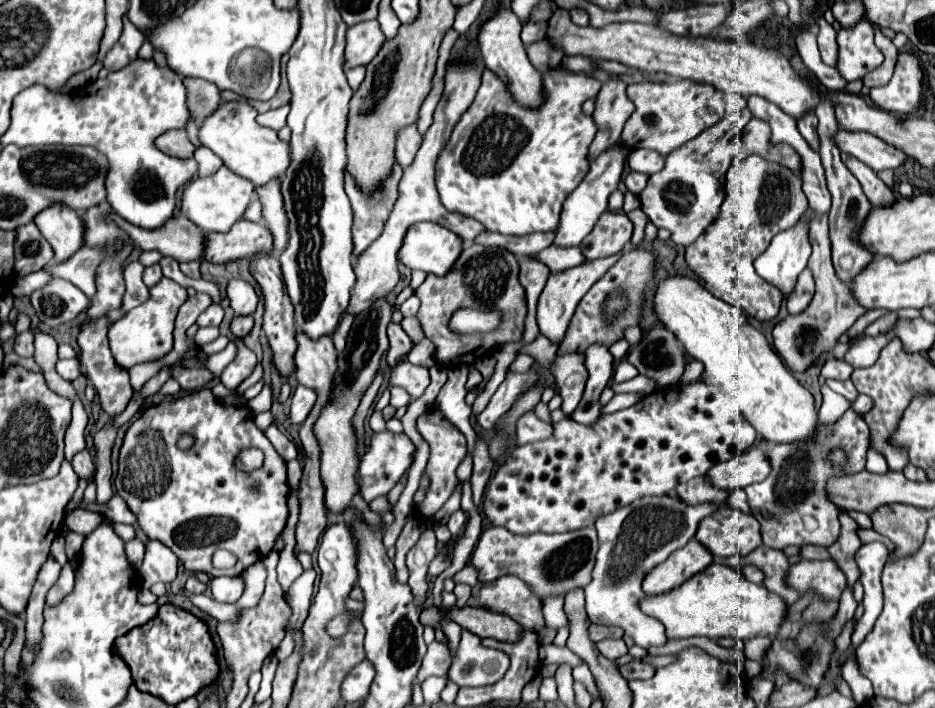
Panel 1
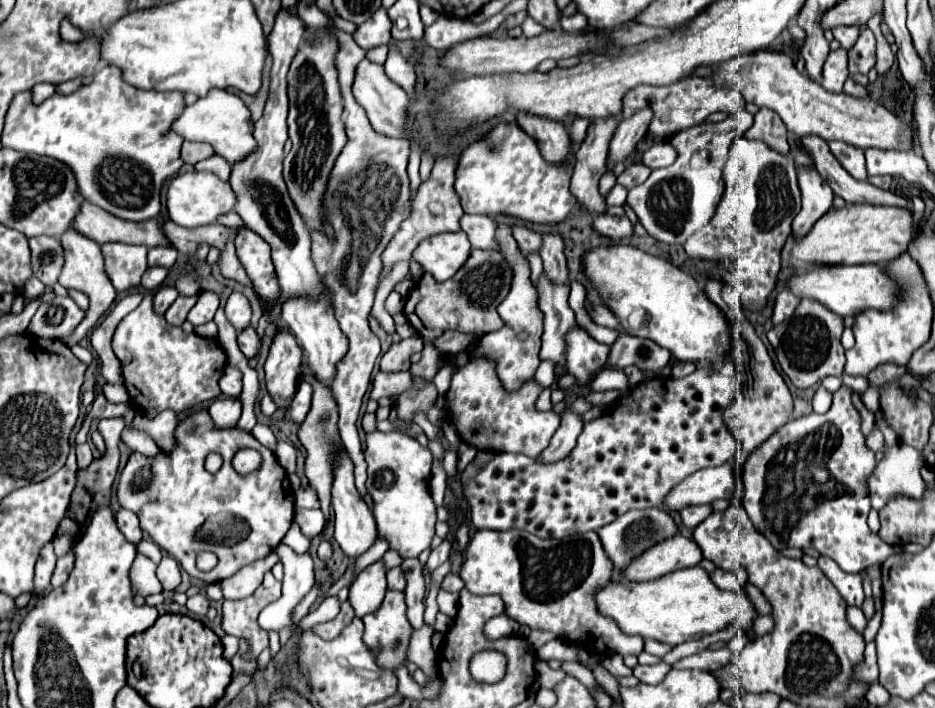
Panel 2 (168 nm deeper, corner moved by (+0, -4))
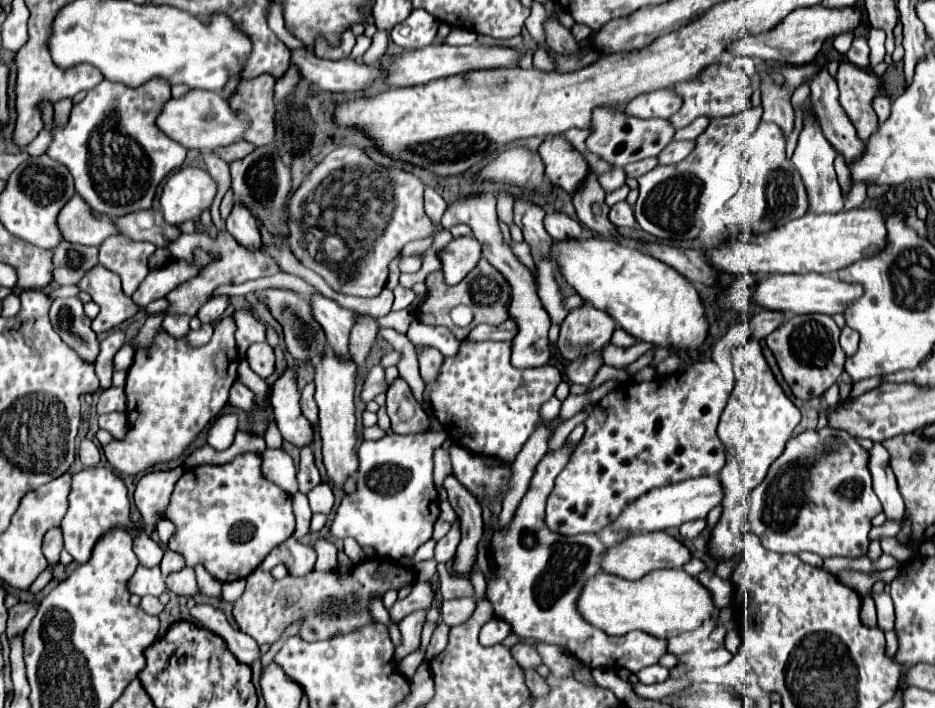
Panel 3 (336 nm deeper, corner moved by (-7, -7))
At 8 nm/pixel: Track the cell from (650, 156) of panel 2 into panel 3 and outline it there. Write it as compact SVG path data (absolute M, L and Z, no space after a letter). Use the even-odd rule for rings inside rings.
M673 141L661 151L661 155L657 159L661 165L675 165L693 151L693 145L695 145L695 141Z

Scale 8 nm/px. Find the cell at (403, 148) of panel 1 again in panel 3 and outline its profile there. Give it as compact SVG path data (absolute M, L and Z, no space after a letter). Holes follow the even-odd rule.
M303 47L291 49L291 63L311 85L335 93L359 91L369 87L369 83L381 75L377 67L367 67L365 63L357 63L353 59L321 59Z

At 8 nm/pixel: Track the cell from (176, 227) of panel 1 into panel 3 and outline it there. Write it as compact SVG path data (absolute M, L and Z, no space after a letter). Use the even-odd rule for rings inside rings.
M77 193L59 211L57 227L61 229L61 237L65 241L93 247L99 247L109 235L117 235L109 217L95 213Z

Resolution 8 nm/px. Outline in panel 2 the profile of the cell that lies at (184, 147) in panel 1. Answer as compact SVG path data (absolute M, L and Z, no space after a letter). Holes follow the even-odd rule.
M184 142L182 144L182 160L186 164L196 164L204 158L210 158L214 150L208 144L194 144L194 142Z

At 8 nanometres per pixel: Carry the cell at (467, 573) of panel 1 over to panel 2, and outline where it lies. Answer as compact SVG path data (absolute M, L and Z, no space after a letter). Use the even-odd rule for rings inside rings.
M448 574L444 578L444 582L442 582L442 588L448 590L448 592L460 592L464 588L464 582L462 582L462 578L458 574Z

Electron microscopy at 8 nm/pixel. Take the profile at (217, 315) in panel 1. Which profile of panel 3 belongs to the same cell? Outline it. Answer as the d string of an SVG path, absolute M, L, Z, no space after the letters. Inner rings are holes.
M229 295L211 297L211 299L199 309L199 313L197 313L197 317L201 319L201 323L215 323L215 321L223 315L223 311L227 309L229 299L231 299Z

